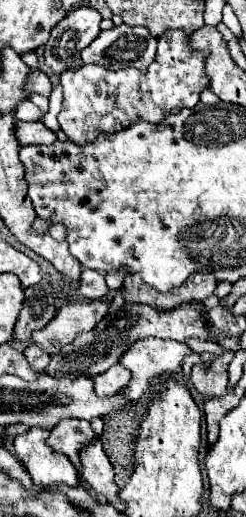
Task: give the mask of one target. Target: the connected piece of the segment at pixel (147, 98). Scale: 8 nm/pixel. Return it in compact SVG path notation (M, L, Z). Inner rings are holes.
M167 31L163 37L157 39L157 55L155 61L147 69L121 69L111 71L103 65L83 65L75 71L67 69L61 73L61 87L63 87L63 109L57 115L59 125L69 141L77 145L87 145L91 139L97 137L99 131L115 133L119 129L125 129L135 121L135 117L141 117L145 121L161 121L161 117L177 107L195 107L199 101L199 93L207 87L207 77L203 73L203 61L207 53L193 51L187 45L187 33L183 31Z

